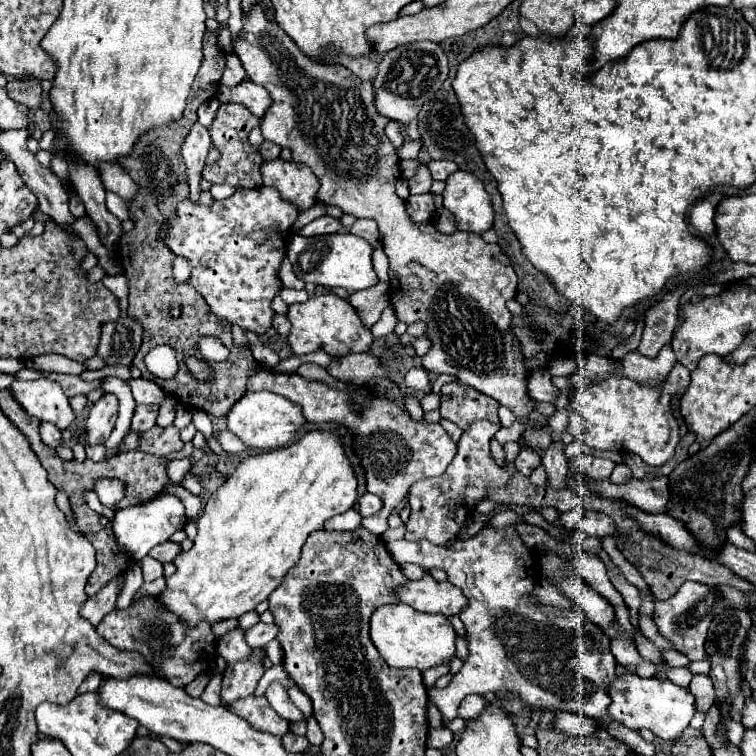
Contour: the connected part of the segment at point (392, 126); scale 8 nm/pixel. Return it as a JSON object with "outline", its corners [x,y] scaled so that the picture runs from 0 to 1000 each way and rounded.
{"outline":[[[515,161],[512,167],[509,167],[509,177],[512,177],[512,183],[520,188],[520,193],[522,196],[528,196],[530,190],[533,190],[533,177],[530,177],[530,172],[528,172],[528,161]]]}

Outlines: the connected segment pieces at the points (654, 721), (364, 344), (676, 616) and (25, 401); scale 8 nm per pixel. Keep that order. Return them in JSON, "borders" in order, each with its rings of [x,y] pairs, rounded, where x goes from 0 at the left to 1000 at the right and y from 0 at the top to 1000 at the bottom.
{"borders":[[[[821,889],[803,907],[803,918],[808,923],[808,931],[803,937],[808,952],[816,952],[835,966],[856,963],[877,979],[898,976],[898,971],[911,960],[919,944],[919,921],[909,910],[893,907],[888,899],[874,894],[851,899],[837,889]]],[[[446,389],[433,392],[409,392],[401,402],[385,402],[380,421],[385,426],[385,437],[380,444],[380,458],[385,460],[385,468],[401,471],[417,463],[430,463],[435,471],[456,471],[462,466],[485,466],[493,455],[493,444],[488,434],[483,434],[475,426],[475,418],[470,407],[451,397]]],[[[906,770],[893,788],[888,788],[885,794],[866,794],[866,810],[864,810],[864,823],[872,833],[872,839],[888,849],[888,854],[898,862],[906,865],[914,876],[917,873],[935,873],[935,862],[930,857],[933,852],[933,841],[938,833],[938,825],[943,820],[943,802],[954,794],[956,783],[967,780],[962,775],[951,775],[940,778],[925,770]]],[[[62,500],[38,503],[38,505],[20,503],[12,511],[12,516],[17,526],[28,534],[28,540],[36,548],[52,553],[54,558],[67,558],[75,566],[86,569],[99,556],[91,529],[86,526],[81,511],[70,503]]]]}

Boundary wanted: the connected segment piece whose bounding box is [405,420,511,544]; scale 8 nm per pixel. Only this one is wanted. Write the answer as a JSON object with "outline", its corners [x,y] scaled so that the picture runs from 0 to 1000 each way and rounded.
{"outline":[[[626,558],[615,571],[612,577],[607,579],[604,590],[604,603],[599,606],[599,611],[594,614],[594,619],[578,630],[578,632],[560,632],[554,638],[549,638],[544,643],[544,651],[541,651],[541,659],[544,659],[544,685],[541,690],[536,693],[536,714],[567,714],[573,720],[591,720],[597,714],[604,712],[607,701],[612,698],[615,693],[615,685],[620,684],[634,664],[639,664],[644,656],[647,656],[647,646],[668,646],[676,635],[676,624],[671,619],[663,619],[655,614],[655,608],[649,606],[647,601],[647,582],[655,577],[655,571],[663,566],[663,561],[649,561],[649,558]]]}

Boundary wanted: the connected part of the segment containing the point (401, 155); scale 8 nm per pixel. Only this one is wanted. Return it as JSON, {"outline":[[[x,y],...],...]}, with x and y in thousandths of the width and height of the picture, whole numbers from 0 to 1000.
{"outline":[[[536,185],[536,190],[528,198],[522,198],[522,201],[525,201],[525,209],[528,212],[541,212],[541,209],[552,209],[554,198],[557,198],[557,188]]]}

